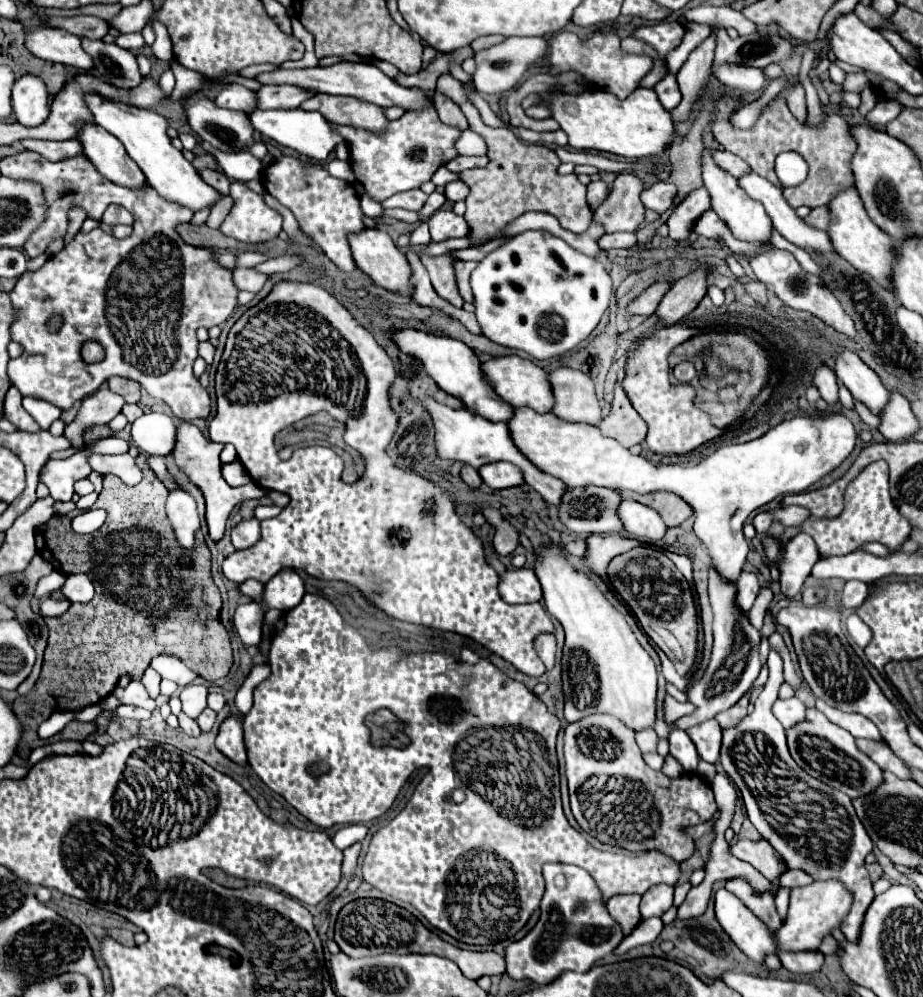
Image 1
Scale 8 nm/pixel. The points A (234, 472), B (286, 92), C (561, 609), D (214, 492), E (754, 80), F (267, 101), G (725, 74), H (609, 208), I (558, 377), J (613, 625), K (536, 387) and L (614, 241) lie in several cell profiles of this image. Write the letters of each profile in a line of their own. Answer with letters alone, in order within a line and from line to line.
A
B F
C J
D
E G
H
I
K
L

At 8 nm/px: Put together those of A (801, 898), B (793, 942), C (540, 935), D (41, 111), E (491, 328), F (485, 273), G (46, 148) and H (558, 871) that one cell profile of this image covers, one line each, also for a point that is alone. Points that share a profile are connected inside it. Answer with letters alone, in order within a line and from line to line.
A B
C H
D
E F
G

